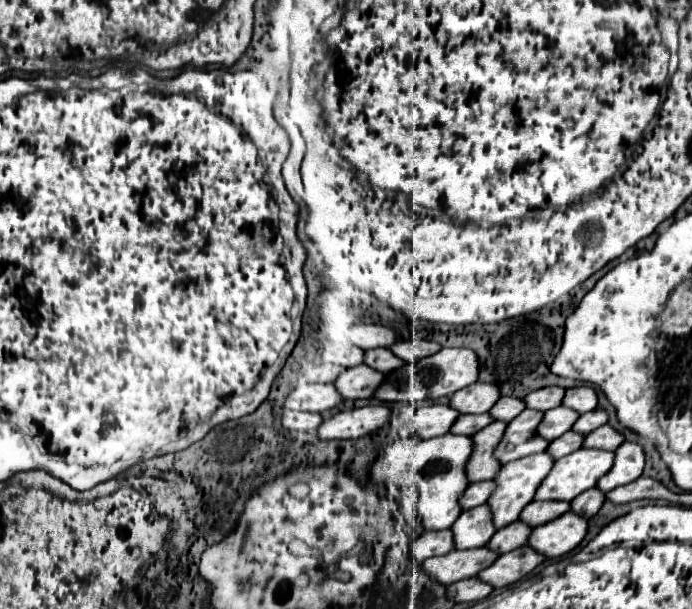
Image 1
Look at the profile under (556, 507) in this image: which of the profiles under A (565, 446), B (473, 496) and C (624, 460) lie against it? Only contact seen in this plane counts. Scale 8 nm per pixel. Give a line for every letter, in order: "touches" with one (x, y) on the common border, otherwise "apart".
A: apart
B: apart
C: apart

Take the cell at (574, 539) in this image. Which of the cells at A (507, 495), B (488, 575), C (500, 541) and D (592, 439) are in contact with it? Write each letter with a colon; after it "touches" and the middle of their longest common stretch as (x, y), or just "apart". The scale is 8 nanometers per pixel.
A: apart
B: touches (537, 551)
C: touches (529, 536)
D: apart

